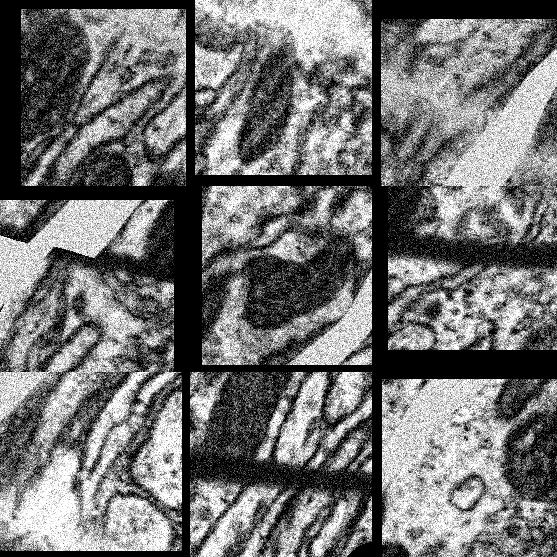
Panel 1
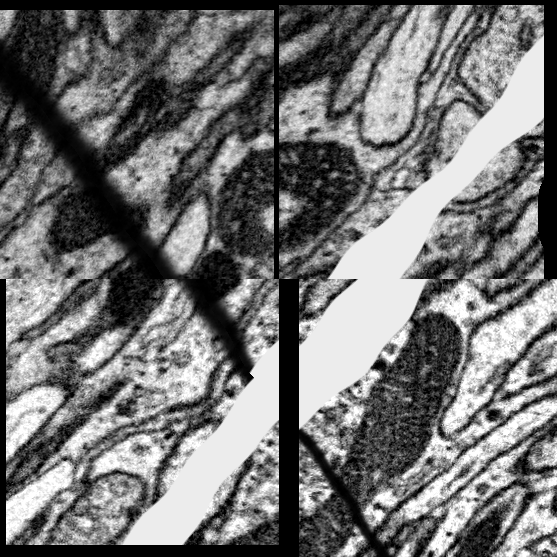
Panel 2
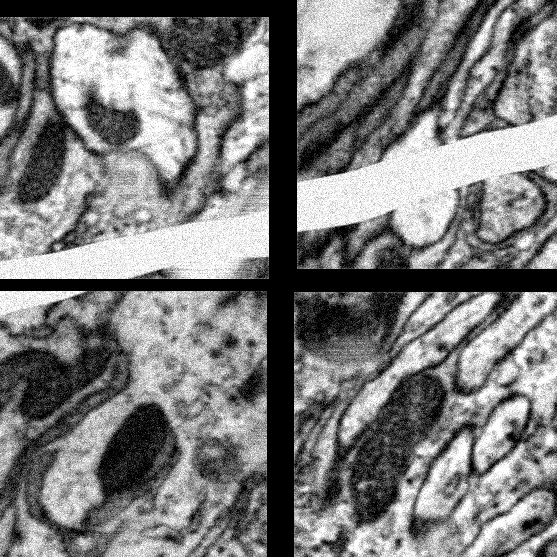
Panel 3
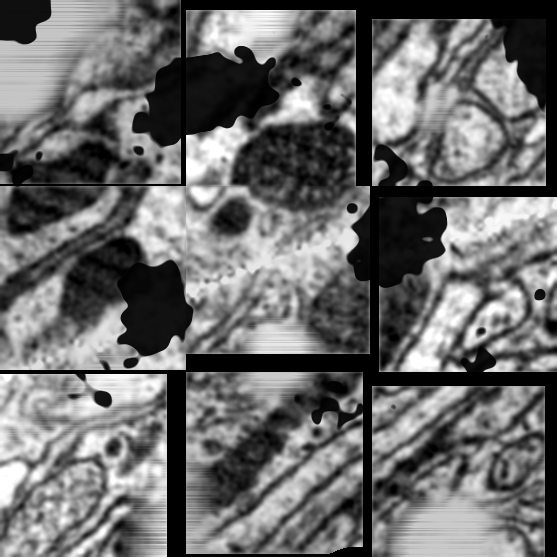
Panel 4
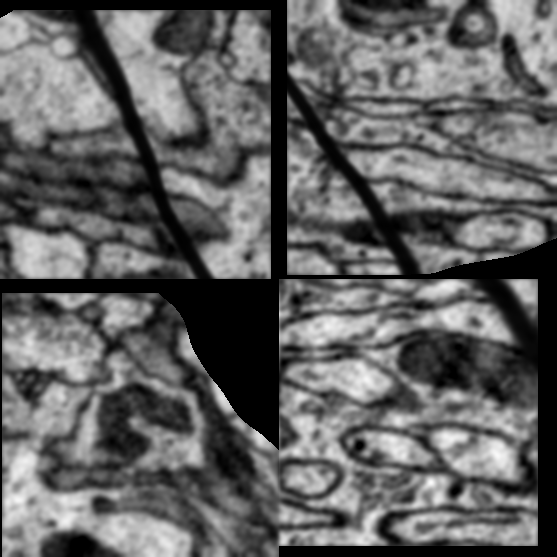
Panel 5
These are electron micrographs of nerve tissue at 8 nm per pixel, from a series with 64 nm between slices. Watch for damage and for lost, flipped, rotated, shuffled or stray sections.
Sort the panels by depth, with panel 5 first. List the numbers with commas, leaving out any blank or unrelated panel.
5, 3, 1, 4, 2

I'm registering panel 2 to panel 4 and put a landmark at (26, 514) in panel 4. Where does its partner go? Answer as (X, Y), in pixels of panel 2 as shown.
(68, 523)

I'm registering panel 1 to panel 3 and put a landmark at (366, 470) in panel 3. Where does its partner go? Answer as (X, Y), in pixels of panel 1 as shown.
(219, 442)

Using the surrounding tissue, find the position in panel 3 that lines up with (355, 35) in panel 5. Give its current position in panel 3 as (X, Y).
(180, 476)

